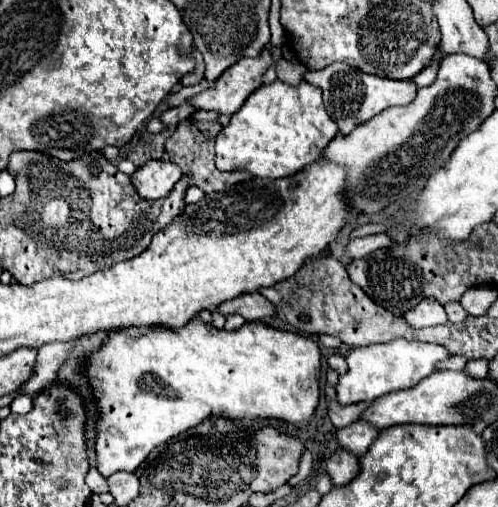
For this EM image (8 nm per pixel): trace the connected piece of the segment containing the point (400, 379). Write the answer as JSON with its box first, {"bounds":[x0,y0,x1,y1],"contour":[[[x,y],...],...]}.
{"bounds":[337,339,449,405],"contour":[[[393,339],[389,343],[381,345],[367,345],[359,349],[351,349],[347,355],[349,371],[339,377],[337,383],[337,401],[339,405],[355,405],[355,403],[371,403],[373,399],[391,393],[401,391],[417,385],[421,379],[431,375],[435,371],[435,363],[447,359],[449,353],[435,343],[419,343],[419,341],[407,341],[407,339]]]}

